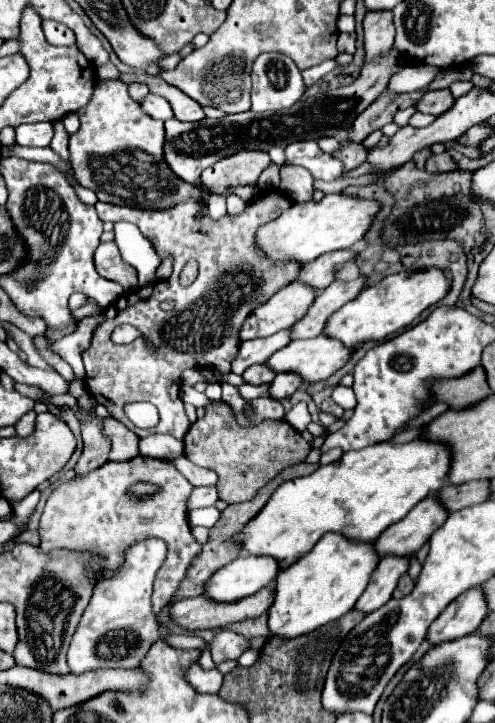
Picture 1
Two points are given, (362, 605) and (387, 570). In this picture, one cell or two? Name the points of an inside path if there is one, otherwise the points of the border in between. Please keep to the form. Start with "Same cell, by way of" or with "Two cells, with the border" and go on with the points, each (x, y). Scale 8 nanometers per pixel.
Same cell, by way of (383, 596)

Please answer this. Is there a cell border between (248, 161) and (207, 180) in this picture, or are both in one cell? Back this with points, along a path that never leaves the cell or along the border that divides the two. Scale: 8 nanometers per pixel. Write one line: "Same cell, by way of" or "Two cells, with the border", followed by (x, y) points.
Same cell, by way of (229, 180)

